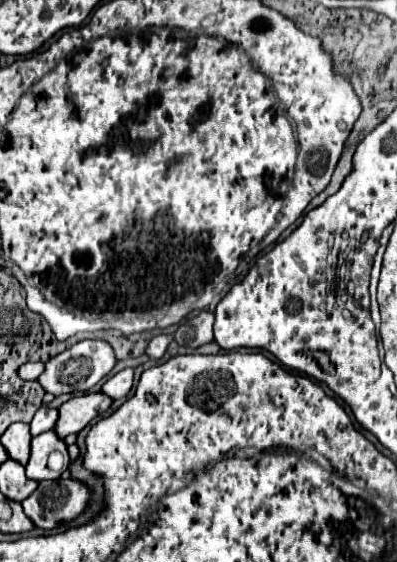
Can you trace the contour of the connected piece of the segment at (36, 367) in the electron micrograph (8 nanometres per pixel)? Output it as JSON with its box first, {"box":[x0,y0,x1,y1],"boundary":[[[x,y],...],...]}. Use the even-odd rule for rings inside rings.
{"box":[19,363,45,381],"boundary":[[[25,363],[19,367],[19,377],[23,377],[23,381],[35,381],[45,369],[45,363]]]}

